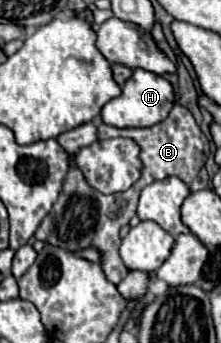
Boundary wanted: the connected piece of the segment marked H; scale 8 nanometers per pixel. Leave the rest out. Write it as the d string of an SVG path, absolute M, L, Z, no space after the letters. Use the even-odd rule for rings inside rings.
M133 69L133 75L125 81L121 95L111 99L101 109L101 121L113 127L151 127L169 115L173 103L175 103L175 95L167 79L163 79L161 75L149 73L145 69Z

